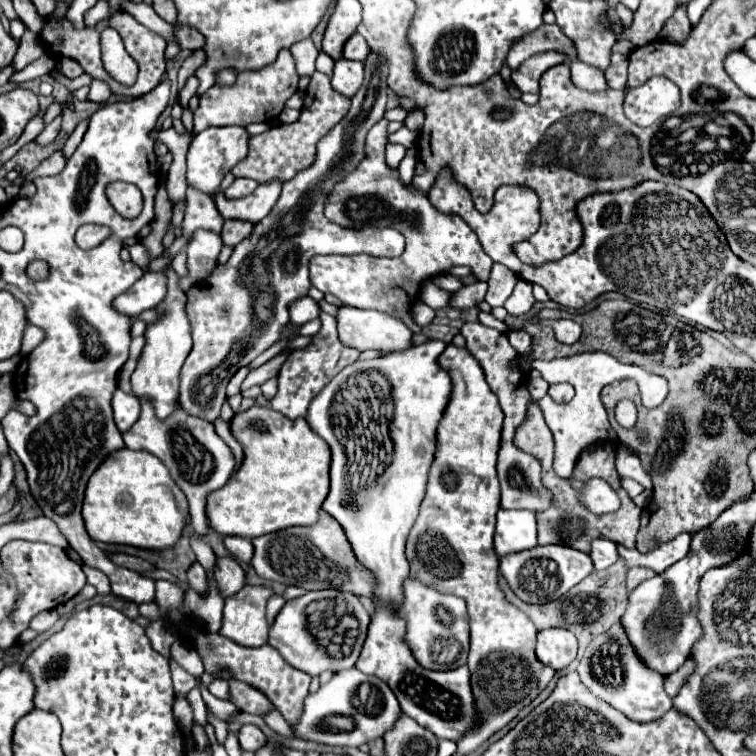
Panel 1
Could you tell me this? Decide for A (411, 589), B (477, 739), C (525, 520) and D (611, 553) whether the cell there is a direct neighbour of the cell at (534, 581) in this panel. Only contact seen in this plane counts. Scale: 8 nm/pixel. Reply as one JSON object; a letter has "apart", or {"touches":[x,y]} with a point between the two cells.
{"A":"apart","B":{"touches":[499,565]},"C":{"touches":[519,550]},"D":{"touches":[591,561]}}

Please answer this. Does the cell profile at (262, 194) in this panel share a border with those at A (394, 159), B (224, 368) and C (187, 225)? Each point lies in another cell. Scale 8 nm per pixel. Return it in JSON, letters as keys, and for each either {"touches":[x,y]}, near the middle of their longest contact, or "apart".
{"A":"apart","B":{"touches":[272,206]},"C":{"touches":[217,208]}}

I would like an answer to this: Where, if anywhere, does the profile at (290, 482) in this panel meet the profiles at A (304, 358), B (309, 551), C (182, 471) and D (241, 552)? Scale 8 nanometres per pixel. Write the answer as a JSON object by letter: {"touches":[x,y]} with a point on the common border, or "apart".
{"A":{"touches":[284,414]},"B":{"touches":[290,526]},"C":{"touches":[207,497]},"D":{"touches":[239,536]}}

